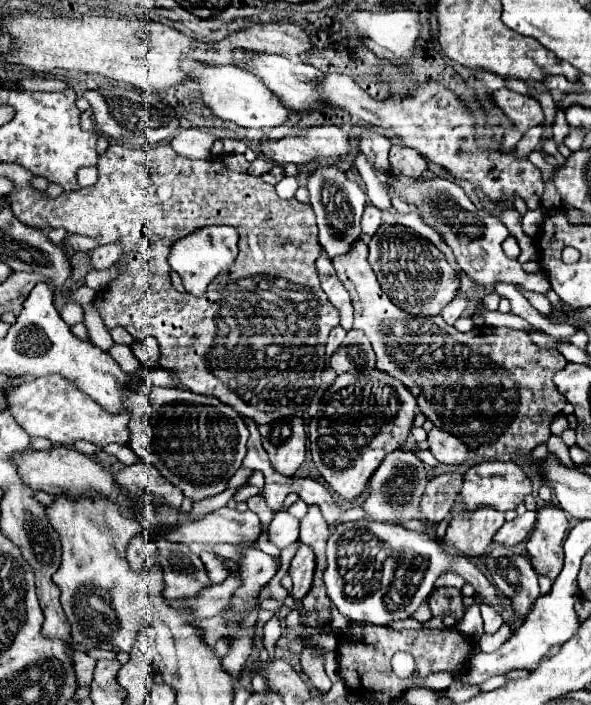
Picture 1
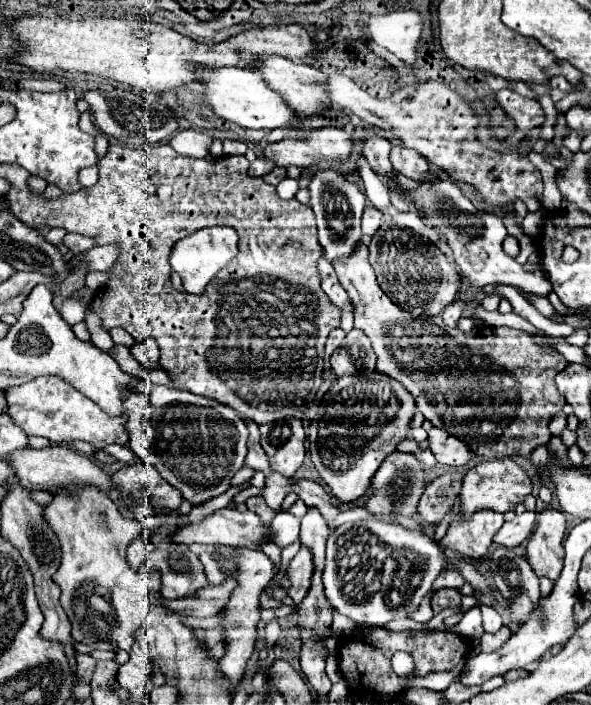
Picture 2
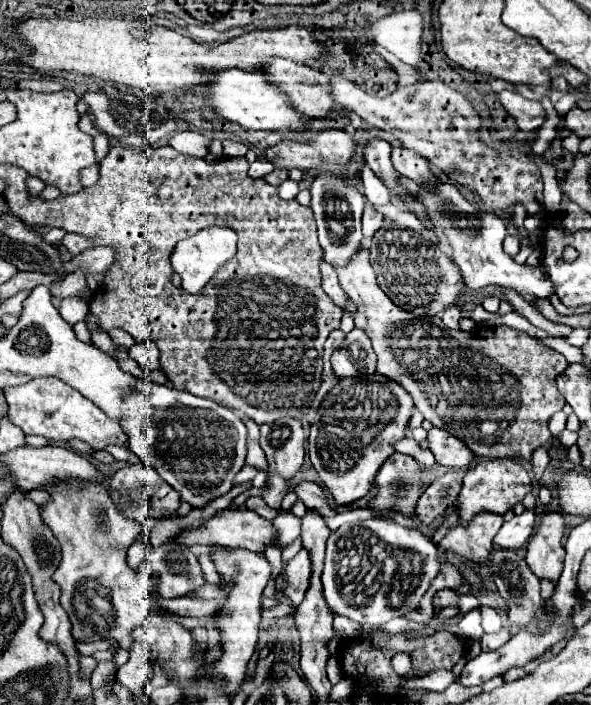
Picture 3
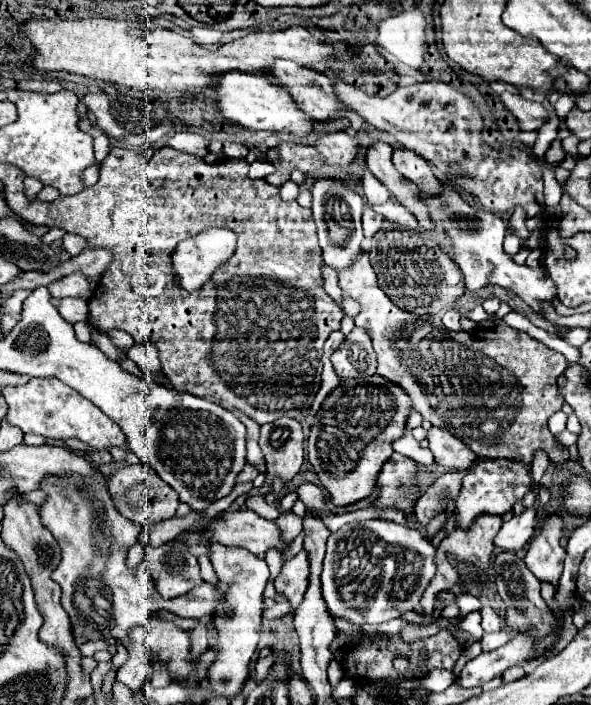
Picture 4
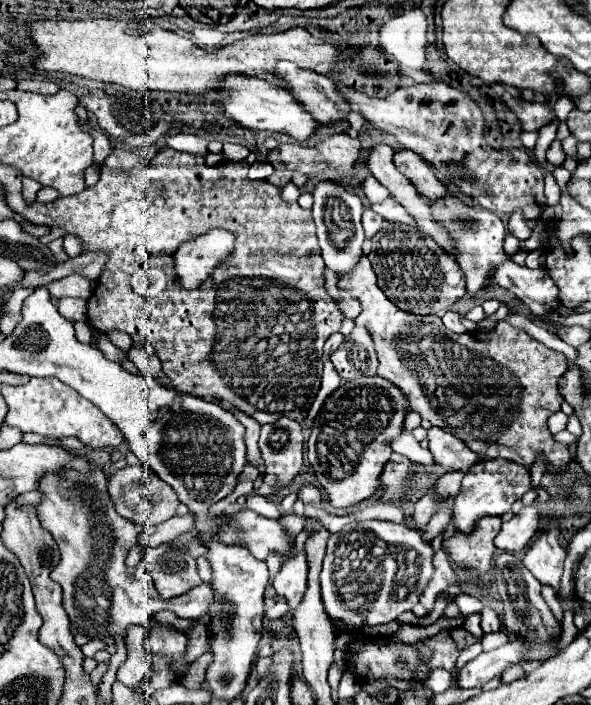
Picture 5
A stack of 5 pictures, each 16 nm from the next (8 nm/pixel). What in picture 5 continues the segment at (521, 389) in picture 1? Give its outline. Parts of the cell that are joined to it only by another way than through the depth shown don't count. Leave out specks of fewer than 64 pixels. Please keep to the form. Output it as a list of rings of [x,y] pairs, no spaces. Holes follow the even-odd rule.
[[[368,256],[360,258],[360,264],[354,268],[354,272],[346,274],[340,280],[340,286],[354,294],[362,304],[362,314],[356,318],[356,324],[364,326],[372,334],[380,358],[378,376],[390,380],[396,388],[400,388],[400,392],[408,398],[410,410],[418,412],[434,426],[454,430],[454,436],[458,436],[484,458],[504,458],[508,462],[530,468],[536,462],[536,456],[544,454],[550,470],[568,470],[569,448],[554,442],[546,426],[548,416],[558,412],[564,400],[558,390],[558,380],[568,370],[568,360],[564,354],[546,348],[544,344],[536,342],[526,330],[516,328],[506,320],[500,320],[490,334],[478,330],[474,334],[454,334],[444,328],[440,316],[416,316],[402,312],[378,288],[376,274],[370,266]]]

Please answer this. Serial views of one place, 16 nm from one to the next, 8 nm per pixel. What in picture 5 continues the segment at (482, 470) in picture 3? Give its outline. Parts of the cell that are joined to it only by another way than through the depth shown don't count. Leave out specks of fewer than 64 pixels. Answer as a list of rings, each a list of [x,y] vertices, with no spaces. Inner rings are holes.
[[[486,460],[482,464],[474,464],[462,478],[462,488],[452,506],[452,526],[462,534],[470,534],[476,526],[476,520],[484,516],[502,516],[510,510],[510,506],[530,490],[530,472],[520,464],[512,464],[508,460]]]

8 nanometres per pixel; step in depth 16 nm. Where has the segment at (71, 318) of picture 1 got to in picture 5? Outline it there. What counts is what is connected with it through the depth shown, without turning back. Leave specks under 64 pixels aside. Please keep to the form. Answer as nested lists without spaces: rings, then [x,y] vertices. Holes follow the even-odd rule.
[[[60,298],[56,306],[58,306],[58,312],[62,316],[68,316],[72,322],[86,320],[86,302],[80,298]]]

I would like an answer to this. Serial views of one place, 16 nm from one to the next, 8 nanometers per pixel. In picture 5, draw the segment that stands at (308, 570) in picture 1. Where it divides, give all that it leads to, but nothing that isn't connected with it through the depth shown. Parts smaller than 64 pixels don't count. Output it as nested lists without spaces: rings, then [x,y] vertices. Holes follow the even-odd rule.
[[[300,552],[296,558],[282,562],[280,572],[272,580],[276,594],[288,602],[290,610],[294,610],[300,604],[306,592],[306,574],[308,574],[308,562],[304,552]]]

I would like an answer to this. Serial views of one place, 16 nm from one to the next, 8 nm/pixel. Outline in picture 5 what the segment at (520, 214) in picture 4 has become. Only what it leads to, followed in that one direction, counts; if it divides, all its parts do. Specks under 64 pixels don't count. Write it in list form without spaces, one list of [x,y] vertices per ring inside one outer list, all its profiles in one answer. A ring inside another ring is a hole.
[[[520,211],[512,214],[507,223],[510,233],[523,241],[531,236],[532,230],[527,226],[526,221]]]

